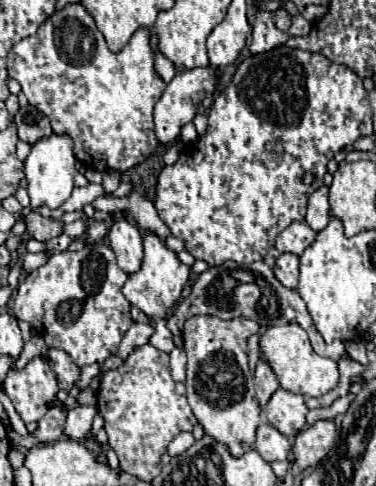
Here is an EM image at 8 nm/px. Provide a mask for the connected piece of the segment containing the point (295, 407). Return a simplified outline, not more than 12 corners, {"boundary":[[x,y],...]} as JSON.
{"boundary":[[277,389],[265,405],[265,421],[283,435],[305,425],[303,395]]}

